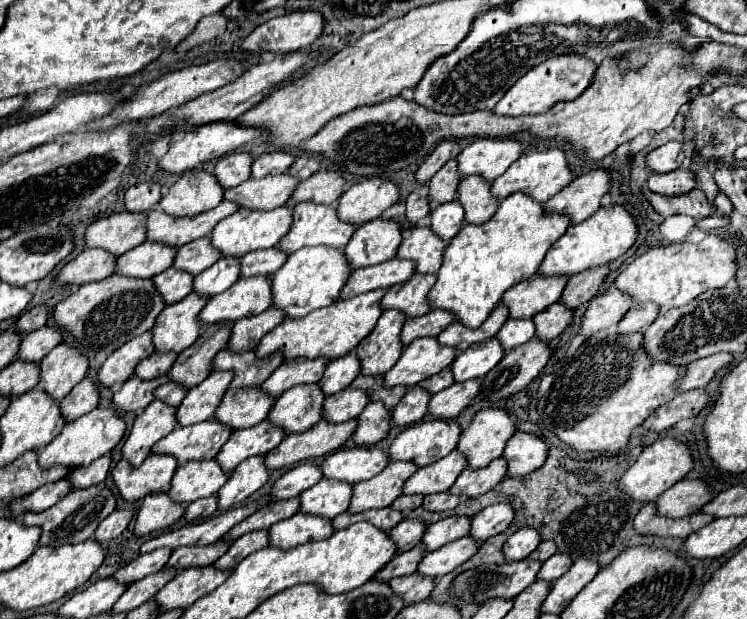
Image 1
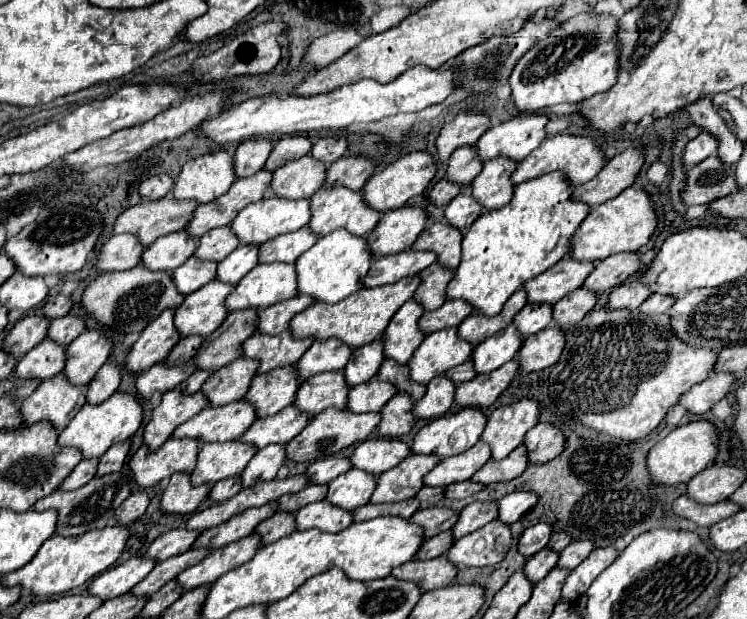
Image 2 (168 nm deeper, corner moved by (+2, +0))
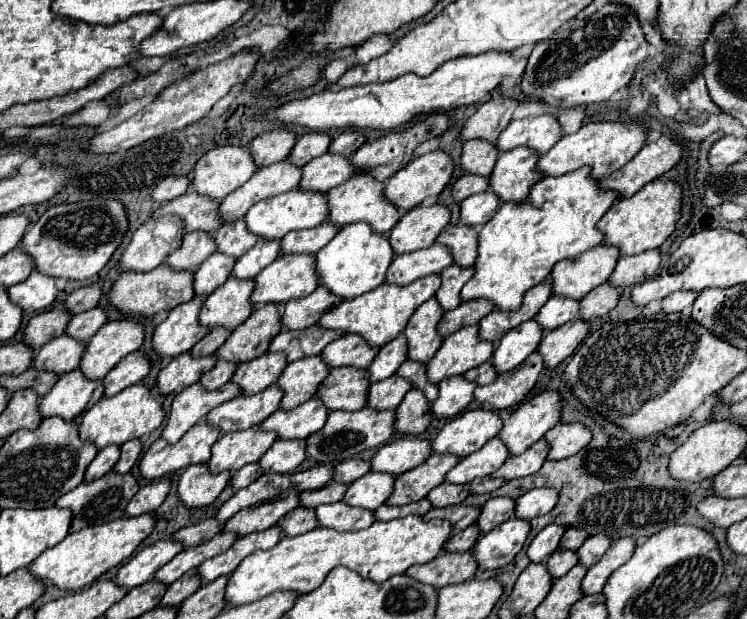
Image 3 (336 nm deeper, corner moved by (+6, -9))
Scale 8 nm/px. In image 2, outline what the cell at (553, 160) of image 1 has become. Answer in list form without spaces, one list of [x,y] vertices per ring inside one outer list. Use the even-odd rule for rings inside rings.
[[[557,134],[553,138],[547,138],[537,150],[533,150],[527,158],[523,158],[513,174],[513,182],[521,184],[525,180],[549,174],[553,170],[563,170],[567,174],[567,180],[573,186],[585,184],[589,182],[601,168],[603,164],[607,164],[607,156],[605,152],[595,144],[595,140],[585,138],[585,136],[573,136],[573,134]]]

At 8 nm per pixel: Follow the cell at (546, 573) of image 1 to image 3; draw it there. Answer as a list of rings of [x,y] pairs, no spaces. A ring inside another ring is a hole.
[[[599,535],[599,537],[589,537],[589,539],[577,549],[579,565],[591,567],[595,561],[599,561],[599,557],[601,557],[607,549],[609,549],[607,537],[603,537],[603,535]]]

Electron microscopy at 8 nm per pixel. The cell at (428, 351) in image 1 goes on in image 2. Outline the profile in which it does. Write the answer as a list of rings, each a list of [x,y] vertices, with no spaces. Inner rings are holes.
[[[445,328],[429,334],[415,350],[409,368],[415,382],[427,384],[449,368],[459,366],[471,358],[473,344],[457,336],[457,328]]]

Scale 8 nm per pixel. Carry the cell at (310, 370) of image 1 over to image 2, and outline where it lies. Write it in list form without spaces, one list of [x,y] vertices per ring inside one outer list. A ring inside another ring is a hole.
[[[339,340],[313,342],[313,346],[297,362],[299,376],[305,380],[305,378],[319,374],[319,372],[343,370],[353,352],[355,352],[353,348],[347,348],[347,344],[339,344]]]

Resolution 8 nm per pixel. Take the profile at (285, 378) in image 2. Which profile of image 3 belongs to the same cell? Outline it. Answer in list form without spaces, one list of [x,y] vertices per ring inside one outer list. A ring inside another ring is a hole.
[[[305,357],[295,363],[289,363],[275,385],[283,391],[279,409],[291,411],[297,405],[305,403],[315,395],[315,389],[323,377],[327,377],[329,367],[321,361],[321,357]]]

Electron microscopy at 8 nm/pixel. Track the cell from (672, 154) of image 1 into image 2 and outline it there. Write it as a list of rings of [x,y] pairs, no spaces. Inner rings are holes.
[[[701,132],[685,148],[685,154],[683,154],[685,166],[691,168],[691,166],[699,164],[701,160],[717,154],[717,146],[719,146],[719,140],[715,140],[715,136],[711,136],[711,132]]]

